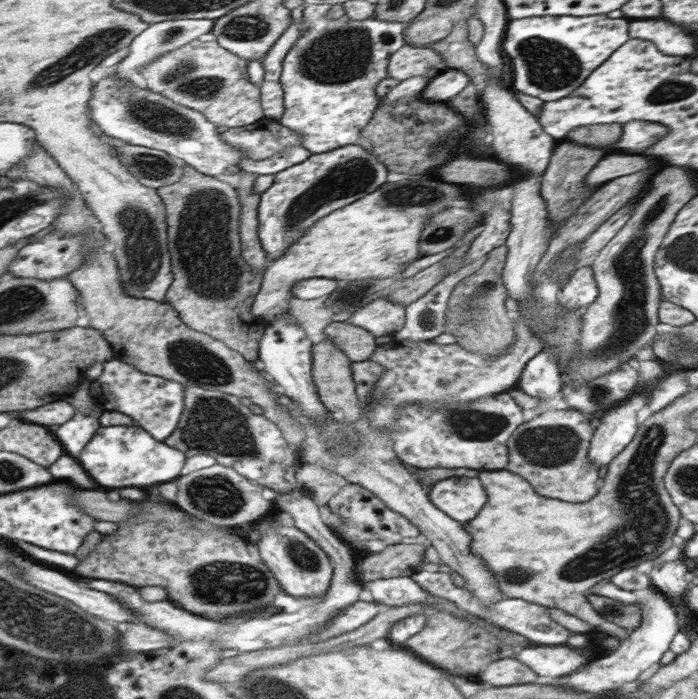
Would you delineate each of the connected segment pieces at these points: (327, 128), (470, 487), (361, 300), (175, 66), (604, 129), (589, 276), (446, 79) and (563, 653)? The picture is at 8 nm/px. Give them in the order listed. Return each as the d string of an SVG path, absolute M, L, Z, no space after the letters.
M316 4L316 6L305 5L303 18L302 27L307 27L308 29L294 40L294 43L290 46L290 51L286 53L284 60L282 60L280 82L283 88L284 111L280 118L280 124L301 134L301 136L303 136L302 146L313 155L340 149L346 145L354 145L360 140L361 134L373 119L376 108L378 108L378 102L380 102L380 100L378 100L378 96L374 94L374 90L376 90L376 84L386 78L388 58L391 57L390 54L396 53L398 49L404 46L404 24L402 24L402 22L390 22L376 17L366 18L364 20L353 20L347 18L345 15L342 18L332 19L326 15L326 6L318 6L318 4Z
M450 477L428 490L430 502L450 518L464 523L474 520L489 502L489 494L478 477Z
M445 259L441 262L432 264L430 267L420 270L414 276L409 278L402 278L400 274L390 278L365 278L355 281L338 281L338 287L336 291L330 293L326 298L326 308L332 308L334 314L340 314L340 312L354 312L359 308L363 308L365 305L369 305L370 302L378 300L378 298L390 298L394 302L400 302L402 306L407 307L408 304L418 300L421 296L424 296L431 288L434 288L438 282L442 281L446 277L446 264Z
M197 39L182 46L180 50L160 56L154 64L146 66L141 72L150 90L164 94L194 111L200 111L217 127L230 129L265 120L261 106L261 87L250 81L248 63L246 59L226 50L217 40L200 42Z
M594 124L593 126L578 126L570 130L567 140L572 142L584 142L586 146L600 146L610 152L610 148L621 136L623 126L620 124Z
M591 266L576 269L563 284L557 303L566 309L585 308L596 300L599 288Z
M451 68L428 82L419 97L423 101L429 100L430 103L448 102L453 97L456 97L462 89L466 88L470 82L470 76L466 72Z
M539 645L522 650L518 658L526 666L530 666L538 676L558 678L578 670L582 664L586 664L592 658L592 654L570 650L568 646Z

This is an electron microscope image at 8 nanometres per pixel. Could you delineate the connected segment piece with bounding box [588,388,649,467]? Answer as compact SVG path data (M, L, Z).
M644 388L628 401L608 410L597 419L596 432L590 441L588 460L601 467L610 464L624 450L638 431L638 410L647 404L649 392Z

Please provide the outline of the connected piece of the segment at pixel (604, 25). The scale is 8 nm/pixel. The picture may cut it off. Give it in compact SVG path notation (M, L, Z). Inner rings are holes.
M592 15L585 17L530 17L510 20L508 32L505 33L505 51L512 62L514 80L512 84L519 93L538 98L542 102L554 102L576 91L592 71L600 68L605 61L621 46L629 41L629 18L609 18L606 15Z

